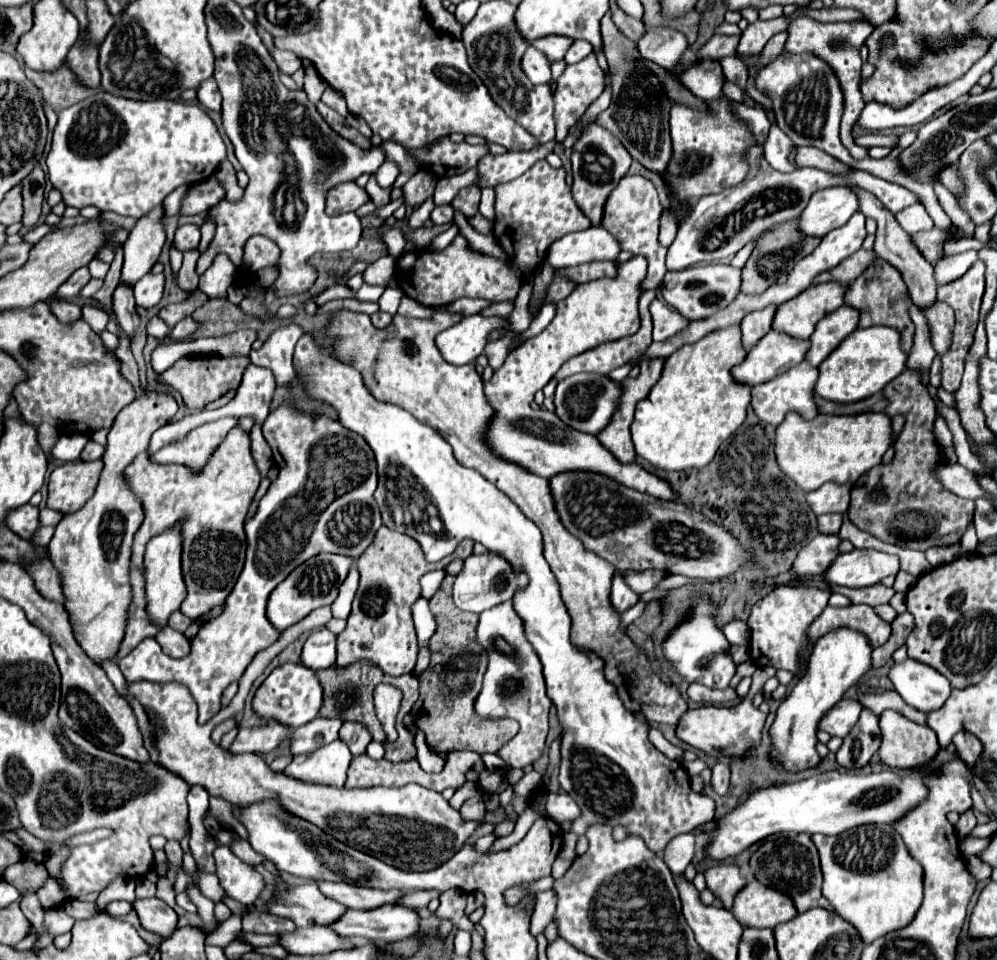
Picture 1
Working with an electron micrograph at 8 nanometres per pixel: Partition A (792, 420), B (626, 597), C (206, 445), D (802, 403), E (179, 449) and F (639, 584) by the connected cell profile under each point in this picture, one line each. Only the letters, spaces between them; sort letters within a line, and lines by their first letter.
A
B
C E
D
F

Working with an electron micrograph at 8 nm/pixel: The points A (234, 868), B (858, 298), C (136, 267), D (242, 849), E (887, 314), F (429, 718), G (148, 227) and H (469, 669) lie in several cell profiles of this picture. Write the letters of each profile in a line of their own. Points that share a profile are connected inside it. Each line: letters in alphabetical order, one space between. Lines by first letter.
A
B E
C G
D
F H

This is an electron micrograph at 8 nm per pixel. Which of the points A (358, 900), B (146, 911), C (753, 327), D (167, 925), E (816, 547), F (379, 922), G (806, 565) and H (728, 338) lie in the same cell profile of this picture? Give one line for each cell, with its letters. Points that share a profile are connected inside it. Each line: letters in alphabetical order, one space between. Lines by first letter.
A
B D
C
E G
F
H

